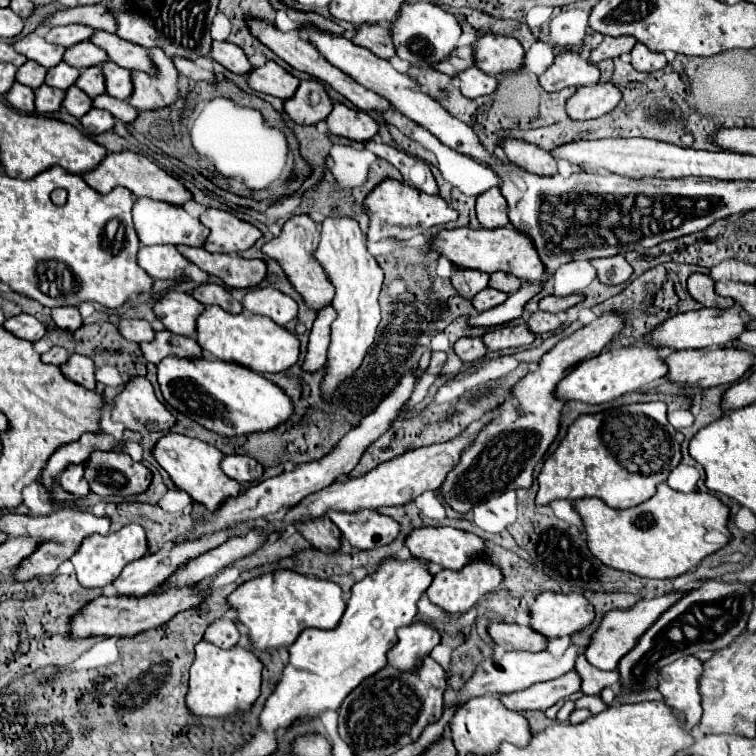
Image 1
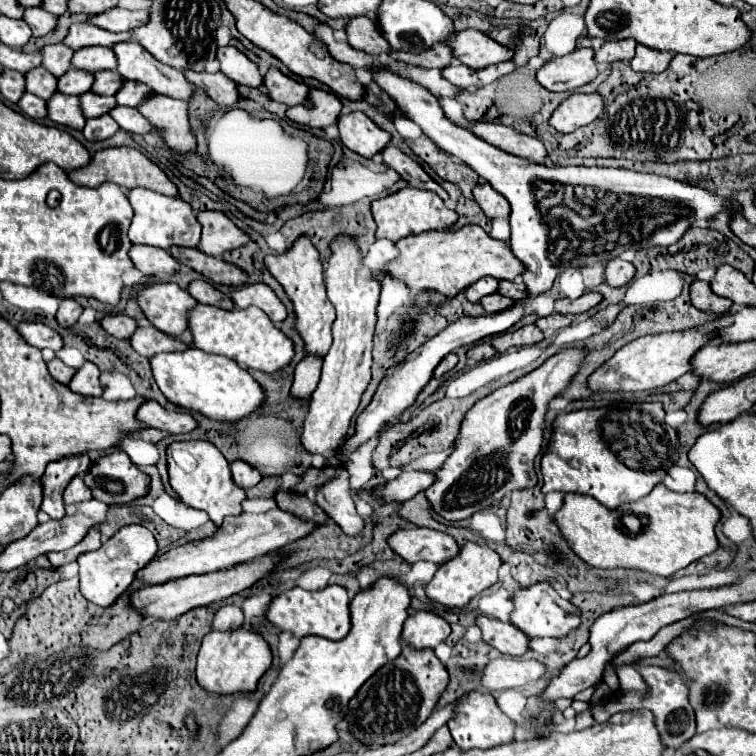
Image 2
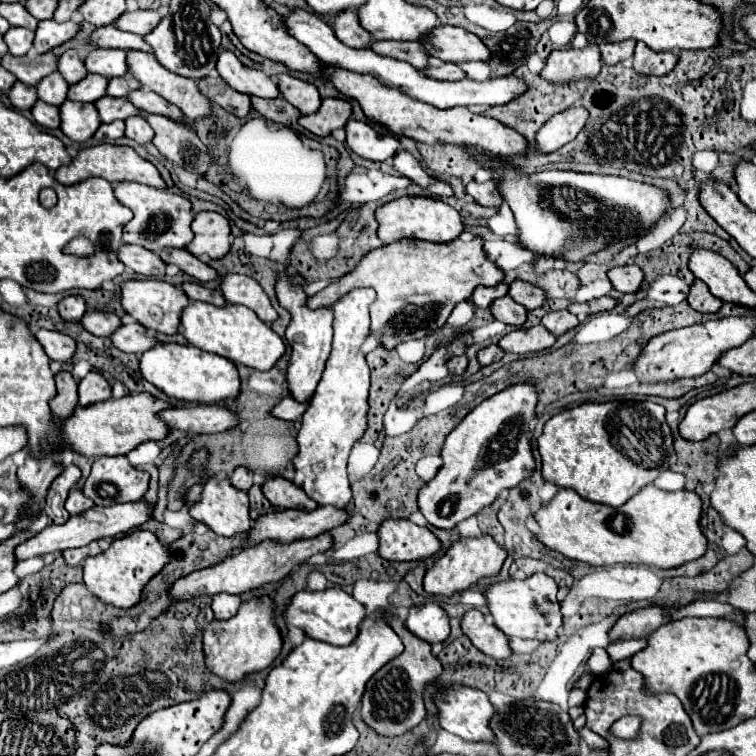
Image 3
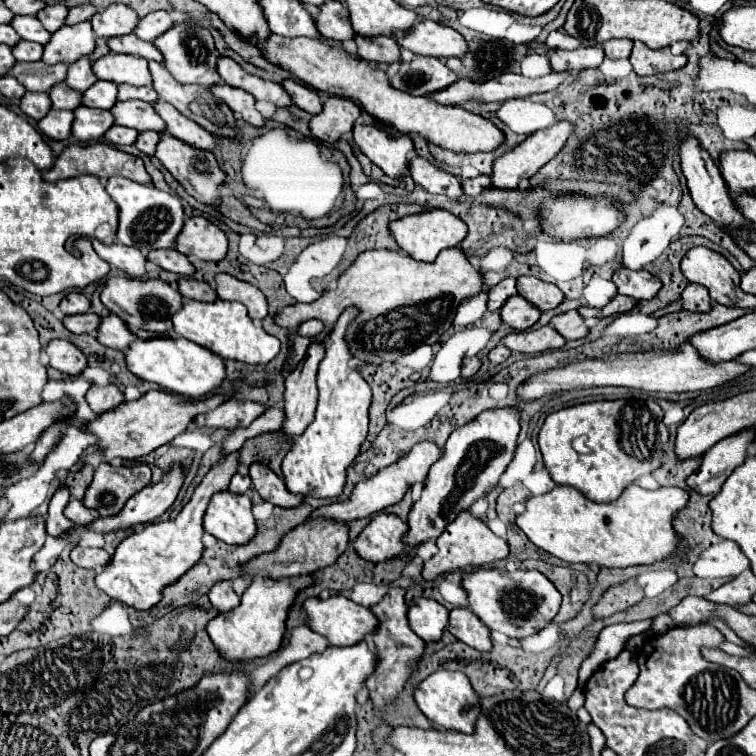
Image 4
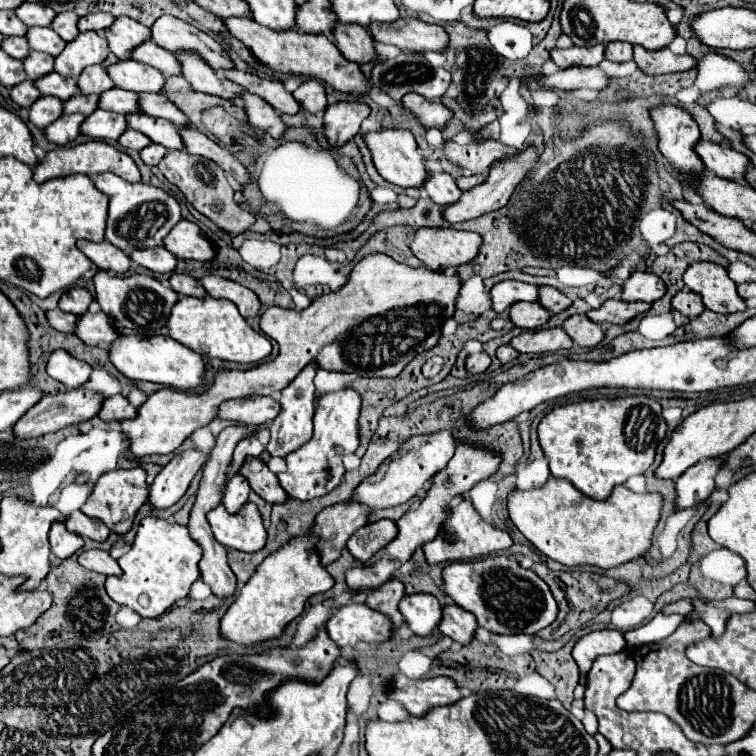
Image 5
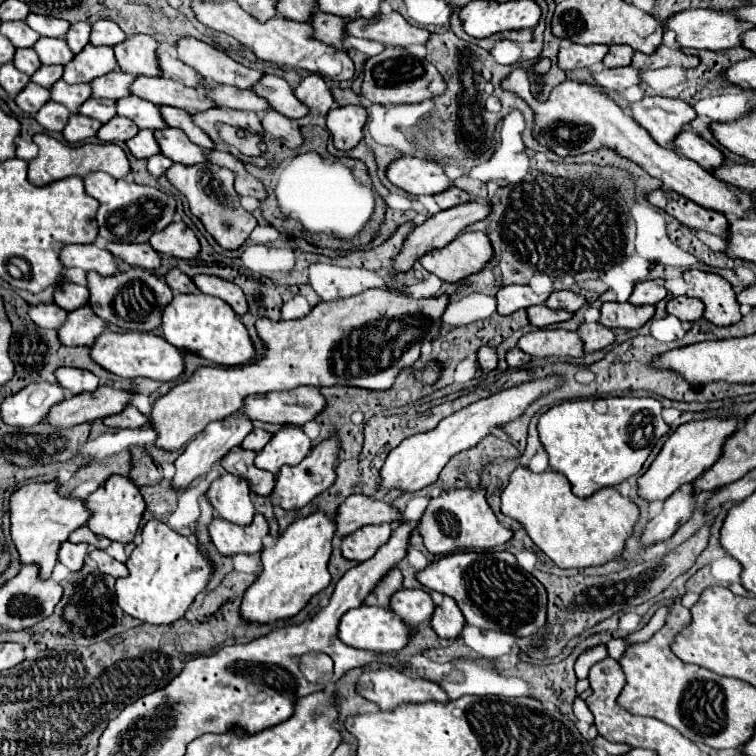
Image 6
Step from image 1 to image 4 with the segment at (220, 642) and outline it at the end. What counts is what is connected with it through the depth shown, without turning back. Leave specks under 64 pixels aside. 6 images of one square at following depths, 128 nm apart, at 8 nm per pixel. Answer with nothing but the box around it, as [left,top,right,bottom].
[208,582,240,612]

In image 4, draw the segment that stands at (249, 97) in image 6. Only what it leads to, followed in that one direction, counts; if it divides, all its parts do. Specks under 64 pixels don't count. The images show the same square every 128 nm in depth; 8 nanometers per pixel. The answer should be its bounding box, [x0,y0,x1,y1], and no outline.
[154,22,220,88]

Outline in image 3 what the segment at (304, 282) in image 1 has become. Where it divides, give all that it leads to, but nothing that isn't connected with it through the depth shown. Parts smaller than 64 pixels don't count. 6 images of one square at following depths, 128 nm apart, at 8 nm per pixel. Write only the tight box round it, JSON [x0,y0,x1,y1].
[276,274,332,402]

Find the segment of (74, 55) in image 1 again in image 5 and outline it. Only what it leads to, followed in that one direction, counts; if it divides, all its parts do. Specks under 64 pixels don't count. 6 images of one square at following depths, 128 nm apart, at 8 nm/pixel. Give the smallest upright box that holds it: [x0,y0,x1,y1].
[108,60,166,92]

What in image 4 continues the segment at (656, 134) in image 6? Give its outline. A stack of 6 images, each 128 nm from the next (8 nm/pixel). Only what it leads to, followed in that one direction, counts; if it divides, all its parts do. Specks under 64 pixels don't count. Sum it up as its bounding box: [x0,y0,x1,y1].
[680,136,750,228]

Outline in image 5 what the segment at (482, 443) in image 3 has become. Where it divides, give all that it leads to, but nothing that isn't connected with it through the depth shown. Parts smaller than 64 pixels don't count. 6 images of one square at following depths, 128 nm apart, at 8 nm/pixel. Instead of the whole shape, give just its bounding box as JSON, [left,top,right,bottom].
[346,442,500,594]

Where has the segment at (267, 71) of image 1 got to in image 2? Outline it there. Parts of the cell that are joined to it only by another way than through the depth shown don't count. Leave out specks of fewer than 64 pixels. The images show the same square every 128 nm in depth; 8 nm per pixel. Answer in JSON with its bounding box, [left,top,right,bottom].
[264,68,310,106]

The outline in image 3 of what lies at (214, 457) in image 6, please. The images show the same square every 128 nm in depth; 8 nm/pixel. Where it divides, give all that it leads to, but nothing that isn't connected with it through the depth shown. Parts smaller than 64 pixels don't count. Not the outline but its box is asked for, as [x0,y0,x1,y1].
[16,500,154,560]

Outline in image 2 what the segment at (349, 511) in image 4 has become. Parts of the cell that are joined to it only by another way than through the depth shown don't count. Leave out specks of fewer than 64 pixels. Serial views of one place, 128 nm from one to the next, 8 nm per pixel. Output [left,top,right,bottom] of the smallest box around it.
[138,508,316,584]

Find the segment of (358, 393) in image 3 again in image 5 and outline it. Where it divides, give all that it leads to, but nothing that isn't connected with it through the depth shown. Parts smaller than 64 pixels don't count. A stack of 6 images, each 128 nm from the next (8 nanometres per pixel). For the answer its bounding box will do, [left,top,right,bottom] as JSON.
[278,390,360,502]

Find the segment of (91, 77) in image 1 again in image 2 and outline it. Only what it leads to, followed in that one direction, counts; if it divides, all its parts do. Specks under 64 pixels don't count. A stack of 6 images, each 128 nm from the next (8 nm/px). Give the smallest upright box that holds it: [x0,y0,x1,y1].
[94,70,124,96]

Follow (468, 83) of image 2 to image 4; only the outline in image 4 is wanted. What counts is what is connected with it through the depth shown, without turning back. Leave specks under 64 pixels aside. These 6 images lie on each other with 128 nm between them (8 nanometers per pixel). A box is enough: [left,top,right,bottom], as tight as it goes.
[390,56,456,96]

